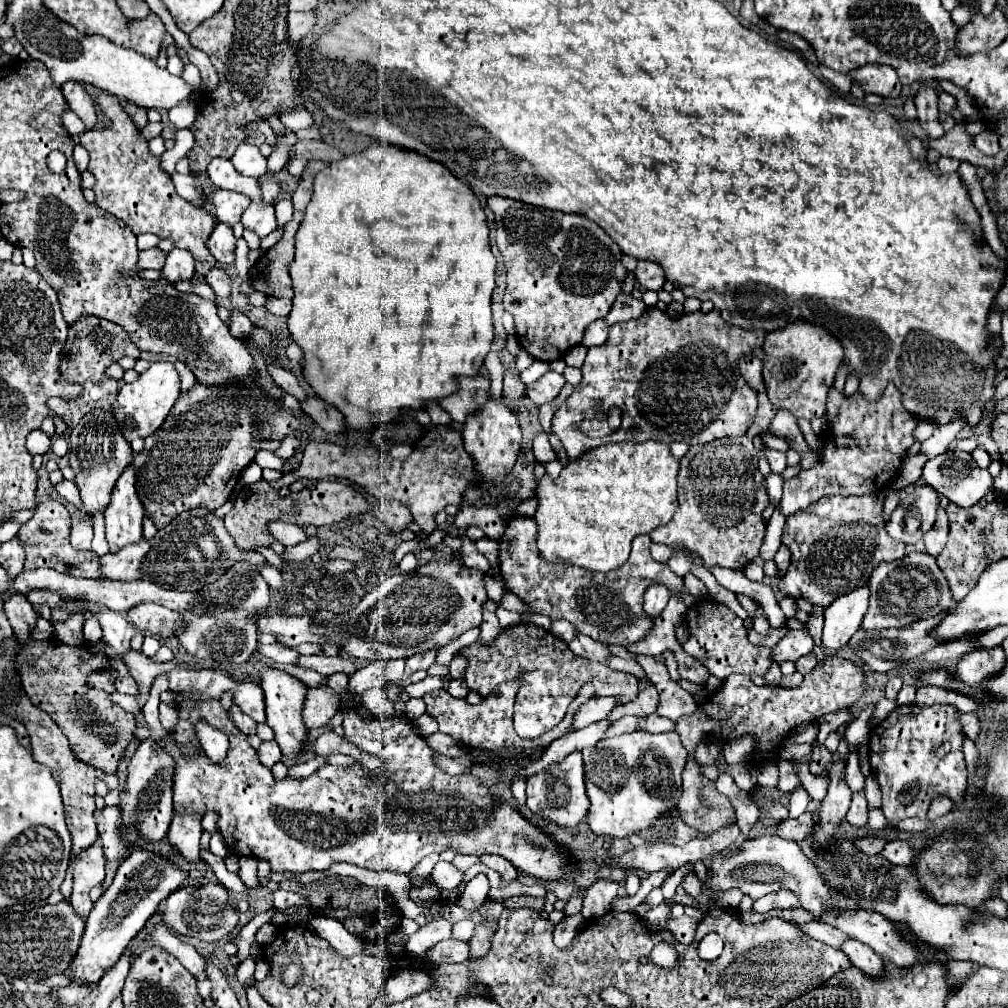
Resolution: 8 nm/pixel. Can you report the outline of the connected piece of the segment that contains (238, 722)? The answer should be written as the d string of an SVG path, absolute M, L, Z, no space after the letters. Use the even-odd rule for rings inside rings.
M236 705L230 707L228 715L230 715L230 719L234 721L234 725L236 725L242 733L246 733L246 735L254 735L254 733L256 733L256 721L250 719L246 713L242 713Z

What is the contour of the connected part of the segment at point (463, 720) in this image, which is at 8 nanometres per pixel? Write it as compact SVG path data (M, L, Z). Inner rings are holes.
M518 677L500 683L488 697L484 697L478 705L468 705L464 699L456 699L452 697L446 689L436 689L426 693L422 699L426 703L426 713L432 715L438 723L438 731L454 737L456 741L462 741L464 745L470 747L478 747L478 749L488 749L488 751L496 751L496 749L528 749L528 747L544 747L550 745L554 739L558 739L570 725L572 725L572 715L578 709L578 705L582 705L584 701L588 701L590 697L594 697L594 687L590 683L586 683L586 687L580 687L580 693L576 695L576 699L570 703L570 709L566 713L566 717L552 727L546 735L538 737L538 739L518 739L518 735L514 735L514 699L518 693Z

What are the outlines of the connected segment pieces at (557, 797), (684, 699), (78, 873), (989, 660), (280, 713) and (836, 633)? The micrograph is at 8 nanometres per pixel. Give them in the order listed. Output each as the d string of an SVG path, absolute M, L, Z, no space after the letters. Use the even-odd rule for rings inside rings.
M574 751L562 763L556 763L556 771L550 771L550 773L540 771L536 775L530 775L526 781L526 805L534 813L550 821L556 821L562 827L570 827L570 829L578 827L584 821L586 811L590 807L584 791L584 767L582 767L580 751Z
M646 655L636 657L636 661L644 667L644 671L648 675L648 681L656 683L656 687L658 687L660 703L658 703L656 713L660 717L666 717L666 719L676 721L680 715L686 715L686 713L696 711L694 697L688 691L684 691L676 681L670 679L670 675L666 673L666 667L664 665L656 663L654 659L650 659Z
M96 841L82 853L70 863L70 869L74 873L74 891L70 903L76 907L78 915L82 915L82 895L86 895L94 885L100 885L104 881L104 867L106 867L100 841Z
M982 647L982 649L974 649L972 653L966 653L954 669L954 675L958 675L958 679L962 679L962 683L976 687L982 679L996 675L1002 667L1004 667L1004 651L1002 647Z
M262 665L258 671L258 677L260 677L260 687L264 691L264 697L266 697L266 723L274 729L274 739L280 745L282 753L288 757L294 757L300 751L302 741L306 739L306 727L302 723L300 713L302 713L308 685L272 665Z
M866 583L860 589L838 597L830 607L826 607L822 635L824 647L836 651L850 641L868 611L868 597L870 589Z

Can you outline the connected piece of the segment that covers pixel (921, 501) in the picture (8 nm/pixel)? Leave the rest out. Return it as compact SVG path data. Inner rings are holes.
M922 485L912 495L902 497L892 517L886 521L886 531L894 539L904 539L906 533L922 531L926 533L936 519L936 509L940 507L938 495L932 487Z

